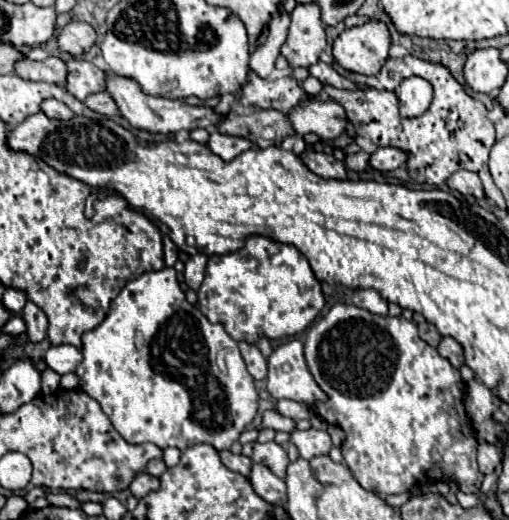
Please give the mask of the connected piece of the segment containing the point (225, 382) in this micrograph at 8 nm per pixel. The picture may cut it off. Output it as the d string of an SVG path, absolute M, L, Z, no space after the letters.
M163 267L161 271L149 271L149 273L143 273L141 277L133 279L133 281L129 281L121 289L121 293L111 301L111 307L109 307L105 319L95 329L87 331L81 339L83 339L83 349L81 349L83 351L83 361L75 371L75 375L79 377L79 387L101 405L103 413L111 419L117 433L129 443L155 443L159 449L167 449L167 447L189 449L189 447L199 445L199 443L209 443L217 451L221 451L221 449L229 449L231 443L239 439L243 429L257 415L259 395L257 395L257 389L253 385L253 377L249 377L249 371L245 369L243 357L237 349L237 341L233 341L225 333L223 325L209 323L209 319L203 313L199 313L199 309L195 305L187 303L185 293L183 293L183 289L179 287L179 281L177 281L177 271L173 267Z

